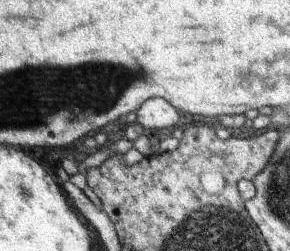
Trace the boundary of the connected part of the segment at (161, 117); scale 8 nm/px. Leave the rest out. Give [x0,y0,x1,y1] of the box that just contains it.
[135,97,182,131]

